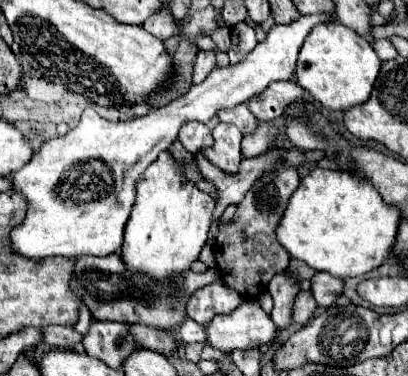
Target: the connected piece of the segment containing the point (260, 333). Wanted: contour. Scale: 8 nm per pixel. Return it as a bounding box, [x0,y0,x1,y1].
[204,300,276,354]

